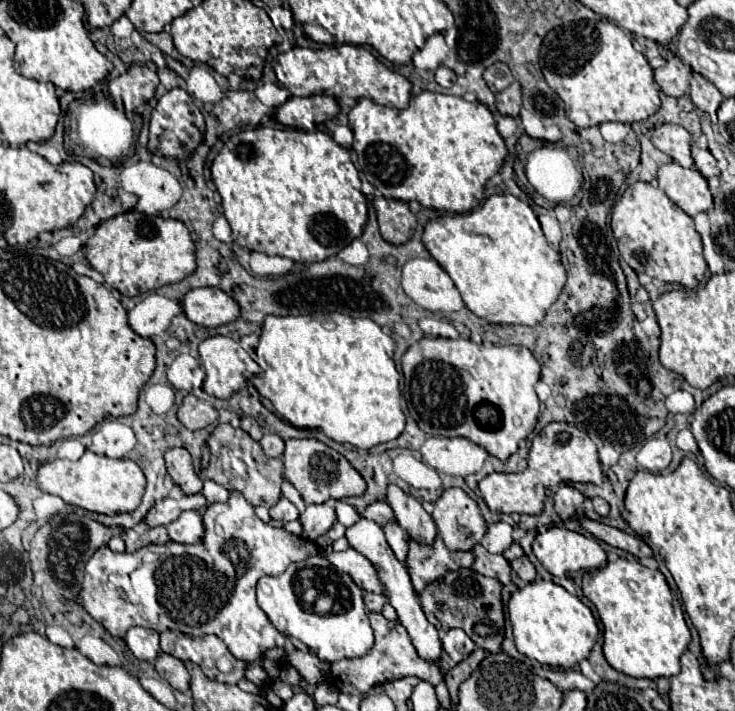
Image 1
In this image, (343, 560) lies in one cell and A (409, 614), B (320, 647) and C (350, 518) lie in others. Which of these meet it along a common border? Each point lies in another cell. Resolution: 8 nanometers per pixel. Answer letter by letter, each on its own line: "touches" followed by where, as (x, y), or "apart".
A: touches (372, 565)
B: touches (342, 571)
C: apart

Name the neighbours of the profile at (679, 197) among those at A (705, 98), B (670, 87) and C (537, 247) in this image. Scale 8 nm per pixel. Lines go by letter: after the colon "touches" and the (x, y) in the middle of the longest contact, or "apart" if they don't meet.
A: apart
B: apart
C: apart

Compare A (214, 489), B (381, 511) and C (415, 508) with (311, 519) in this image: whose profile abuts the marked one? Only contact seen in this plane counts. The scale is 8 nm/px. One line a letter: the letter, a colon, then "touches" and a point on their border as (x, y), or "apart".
A: apart
B: apart
C: apart

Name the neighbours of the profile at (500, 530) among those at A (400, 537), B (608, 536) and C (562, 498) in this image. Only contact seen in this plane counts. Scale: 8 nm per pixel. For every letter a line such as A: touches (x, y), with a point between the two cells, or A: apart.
A: apart
B: apart
C: apart

